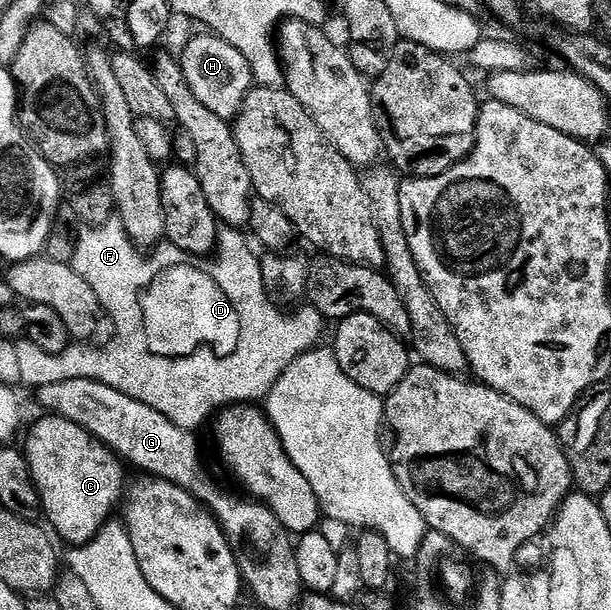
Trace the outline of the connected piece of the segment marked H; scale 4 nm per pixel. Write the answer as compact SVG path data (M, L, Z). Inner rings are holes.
M217 35L194 37L180 53L180 64L188 87L212 115L220 115L220 119L233 122L243 112L246 96L250 93L250 85L255 84L254 72L250 69L248 59L240 55L232 43Z

